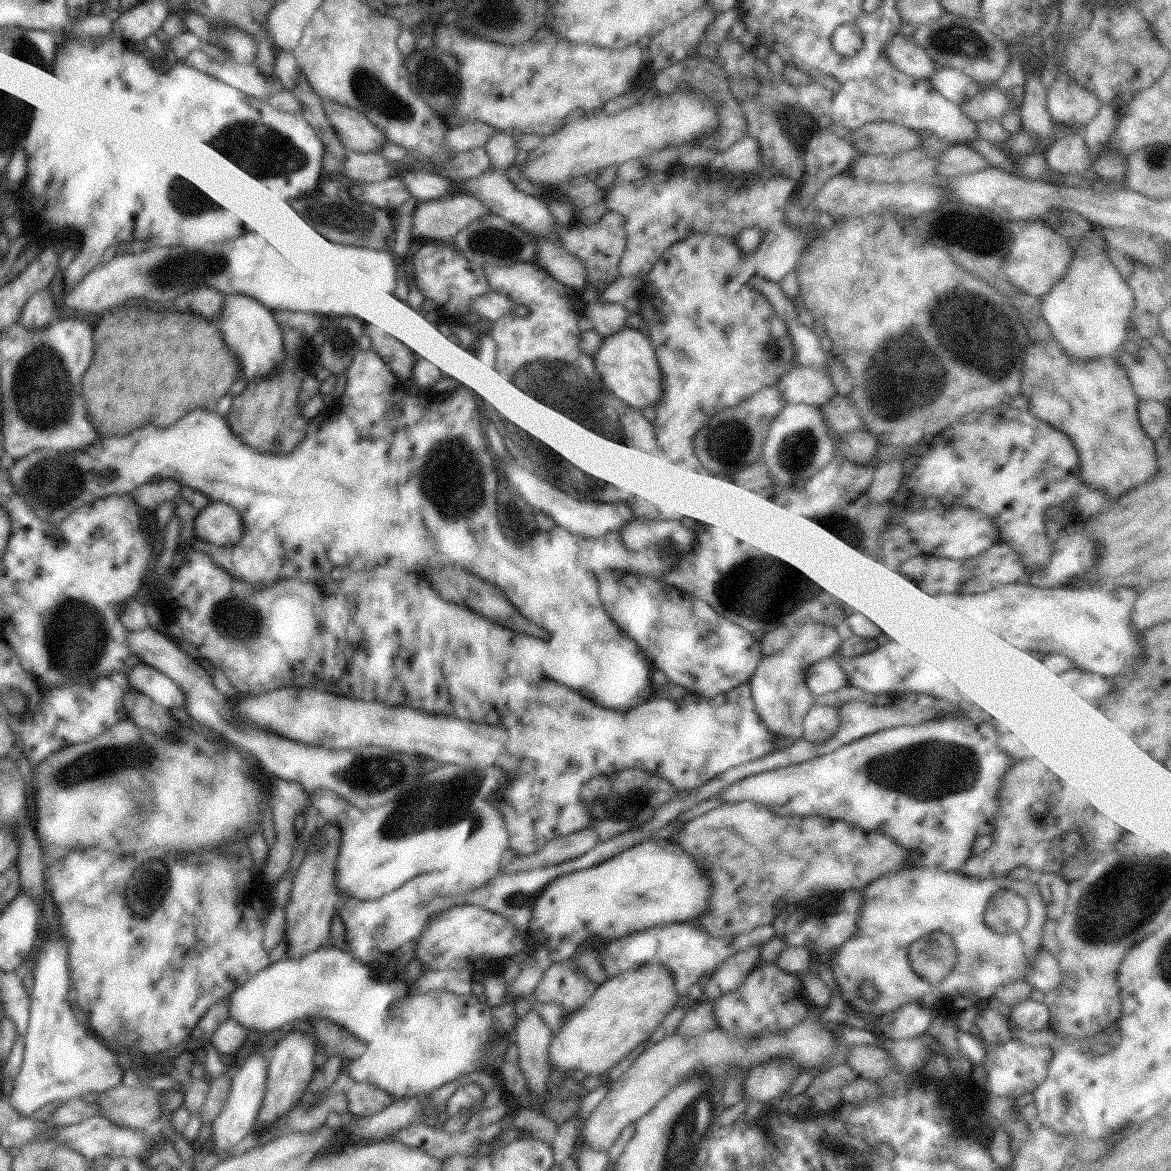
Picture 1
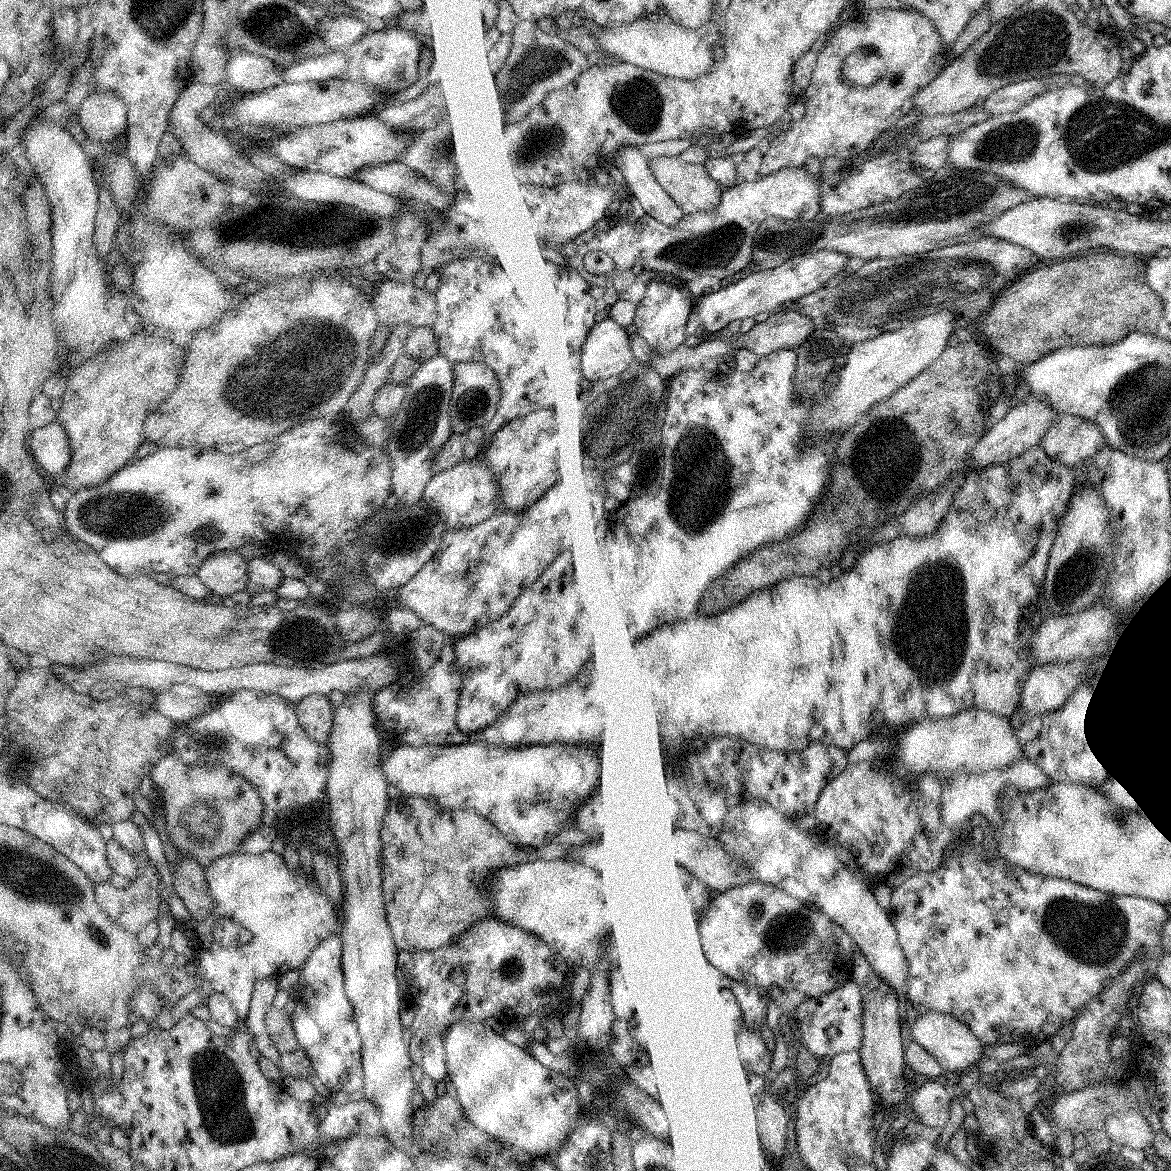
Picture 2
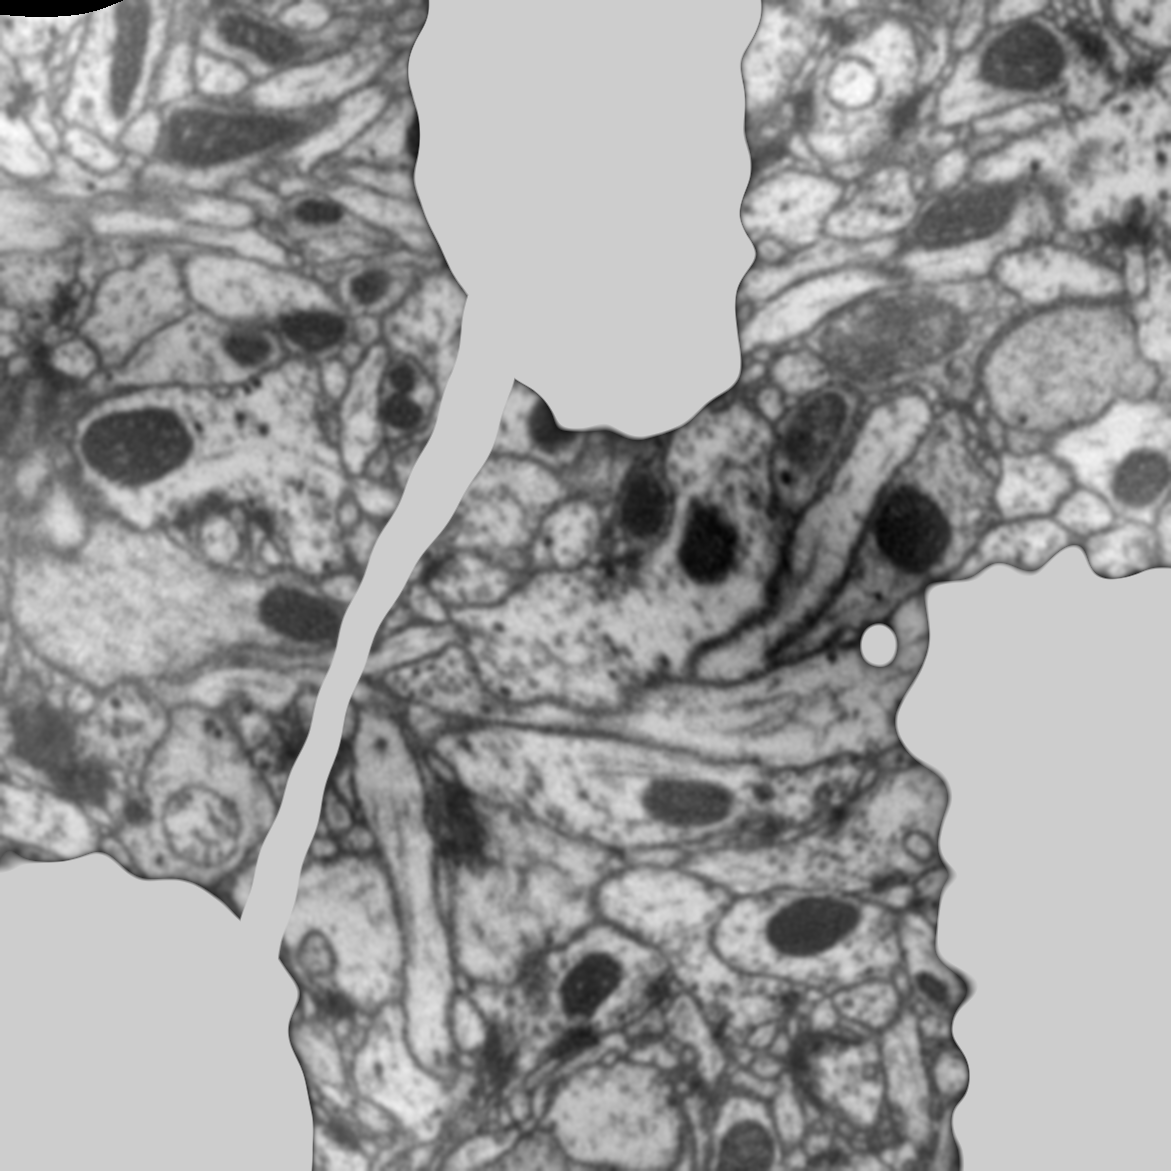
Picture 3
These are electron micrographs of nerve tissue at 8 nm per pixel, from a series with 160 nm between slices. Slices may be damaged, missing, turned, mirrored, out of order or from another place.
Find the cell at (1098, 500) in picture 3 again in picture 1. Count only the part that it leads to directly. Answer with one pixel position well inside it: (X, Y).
(150, 495)

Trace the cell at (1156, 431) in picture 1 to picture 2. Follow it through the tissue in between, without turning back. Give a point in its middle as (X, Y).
(51, 446)

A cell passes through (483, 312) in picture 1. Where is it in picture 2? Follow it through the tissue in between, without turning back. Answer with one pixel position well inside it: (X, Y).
(776, 287)

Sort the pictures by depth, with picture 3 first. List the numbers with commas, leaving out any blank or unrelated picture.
3, 2, 1

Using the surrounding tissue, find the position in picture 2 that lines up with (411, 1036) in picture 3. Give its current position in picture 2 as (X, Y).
(347, 985)

